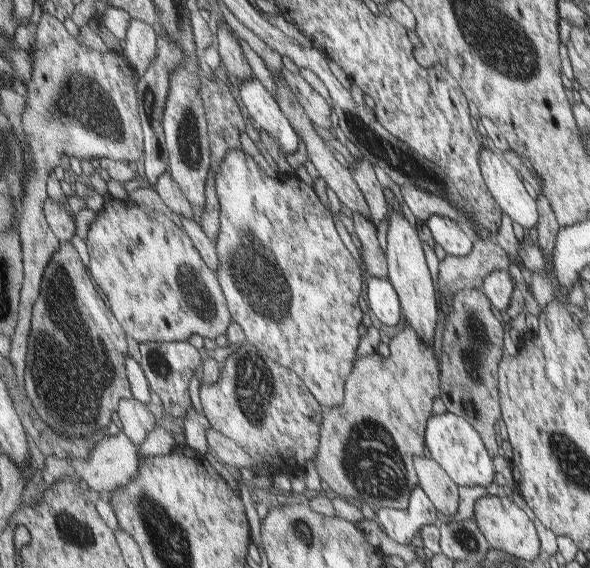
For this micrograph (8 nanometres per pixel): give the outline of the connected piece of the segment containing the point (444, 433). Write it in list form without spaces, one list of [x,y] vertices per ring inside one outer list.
[[[448,411],[430,417],[424,431],[424,443],[428,448],[430,458],[442,467],[456,486],[485,488],[493,481],[495,470],[491,463],[492,459],[482,443],[482,439],[462,417],[456,417]]]

